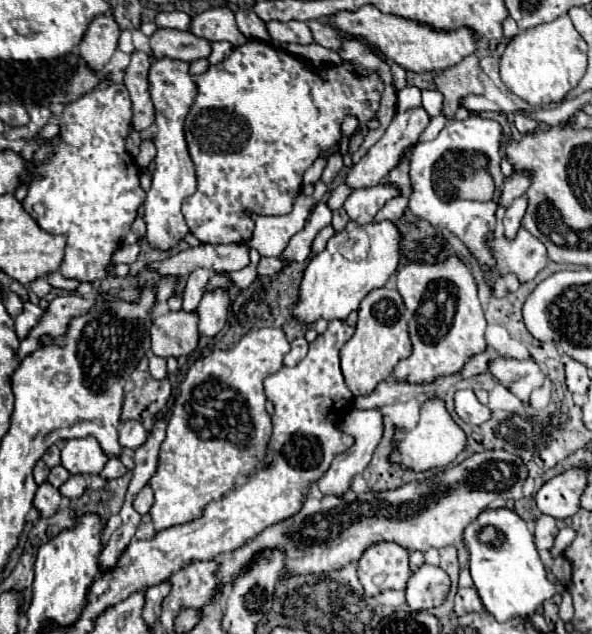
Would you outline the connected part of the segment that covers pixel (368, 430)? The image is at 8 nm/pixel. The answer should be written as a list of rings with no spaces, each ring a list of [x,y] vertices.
[[[370,409],[370,411],[348,411],[348,413],[344,415],[344,419],[340,421],[340,431],[352,435],[352,437],[354,437],[354,445],[352,445],[348,451],[340,453],[340,455],[332,461],[330,469],[328,469],[328,471],[320,477],[320,481],[318,481],[318,487],[320,487],[320,491],[322,491],[324,495],[336,495],[336,497],[344,495],[344,493],[350,489],[352,479],[354,479],[356,475],[360,475],[360,473],[366,469],[366,465],[370,463],[372,453],[374,453],[374,449],[376,449],[376,445],[378,445],[378,441],[380,441],[380,437],[382,437],[382,415],[380,415],[376,409]]]

